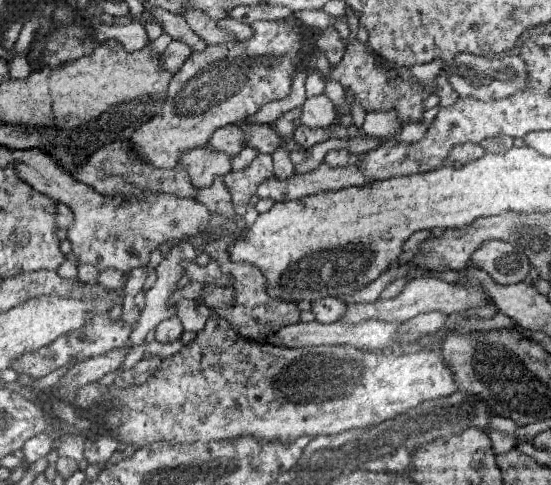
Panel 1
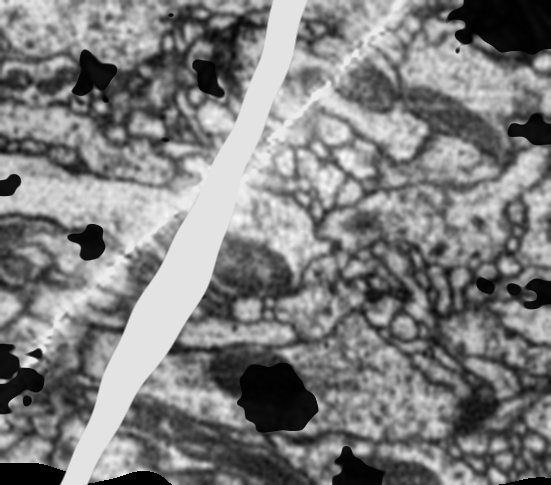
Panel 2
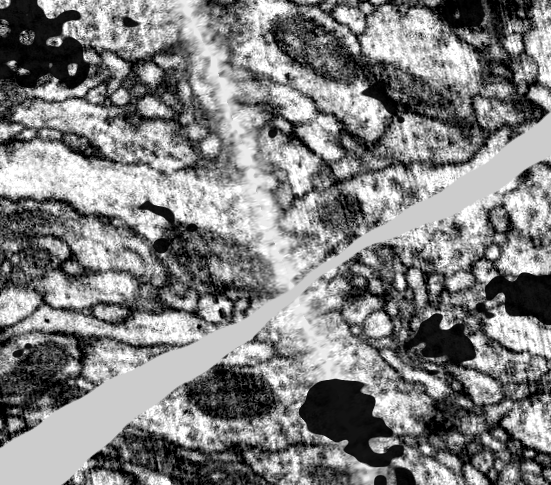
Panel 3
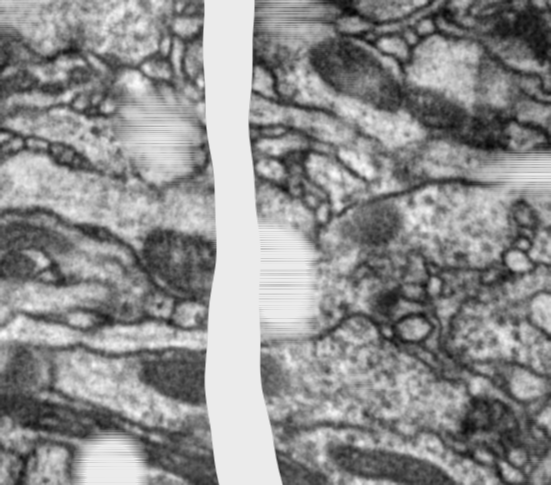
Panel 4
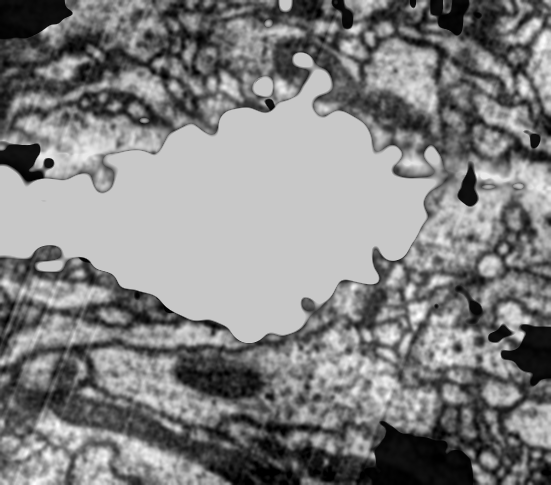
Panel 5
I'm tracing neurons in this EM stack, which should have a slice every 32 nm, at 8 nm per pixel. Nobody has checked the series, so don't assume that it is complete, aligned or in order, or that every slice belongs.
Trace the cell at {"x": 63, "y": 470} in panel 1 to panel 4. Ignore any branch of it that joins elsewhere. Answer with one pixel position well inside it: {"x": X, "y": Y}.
{"x": 518, "y": 456}

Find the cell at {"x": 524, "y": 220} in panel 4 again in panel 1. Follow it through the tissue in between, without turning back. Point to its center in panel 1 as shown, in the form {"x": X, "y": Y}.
{"x": 63, "y": 217}

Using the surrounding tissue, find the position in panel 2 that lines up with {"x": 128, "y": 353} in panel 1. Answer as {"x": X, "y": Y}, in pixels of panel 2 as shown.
{"x": 447, "y": 350}

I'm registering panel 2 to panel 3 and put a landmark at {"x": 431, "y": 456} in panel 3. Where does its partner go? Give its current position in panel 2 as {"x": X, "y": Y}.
{"x": 456, "y": 456}

